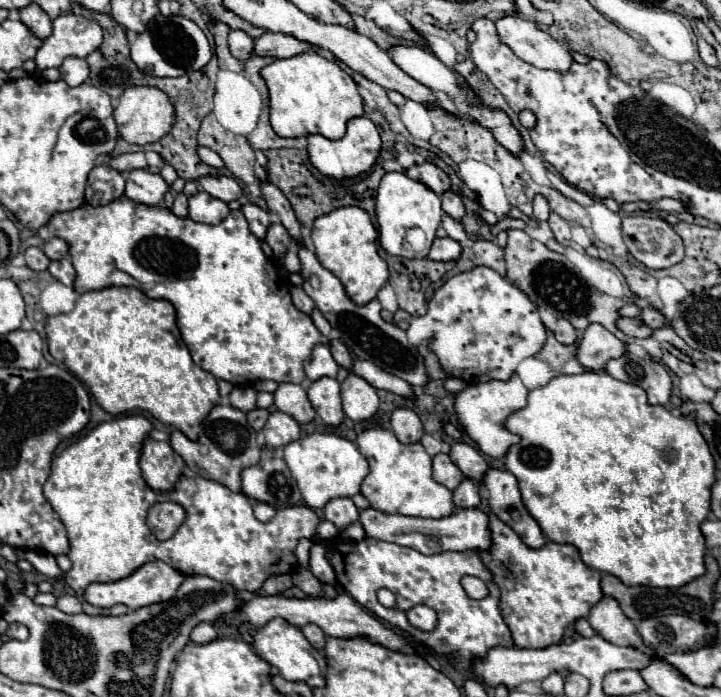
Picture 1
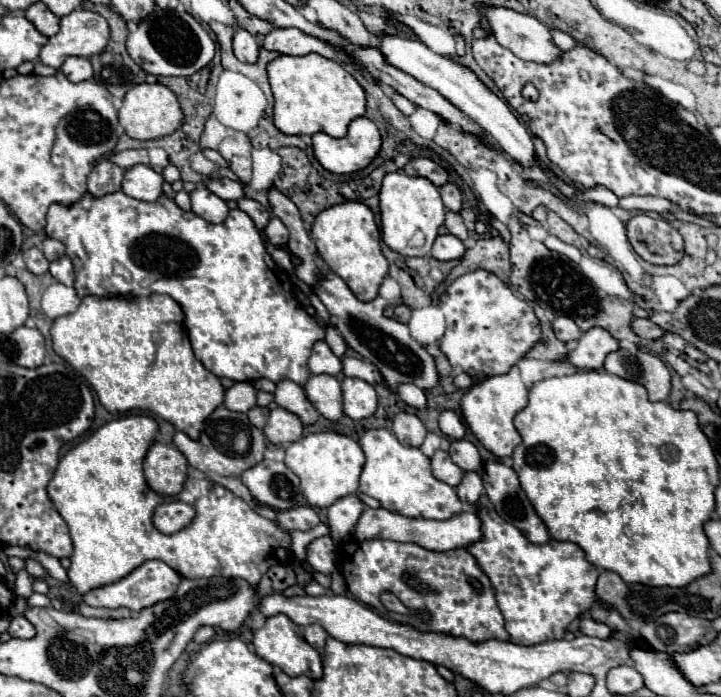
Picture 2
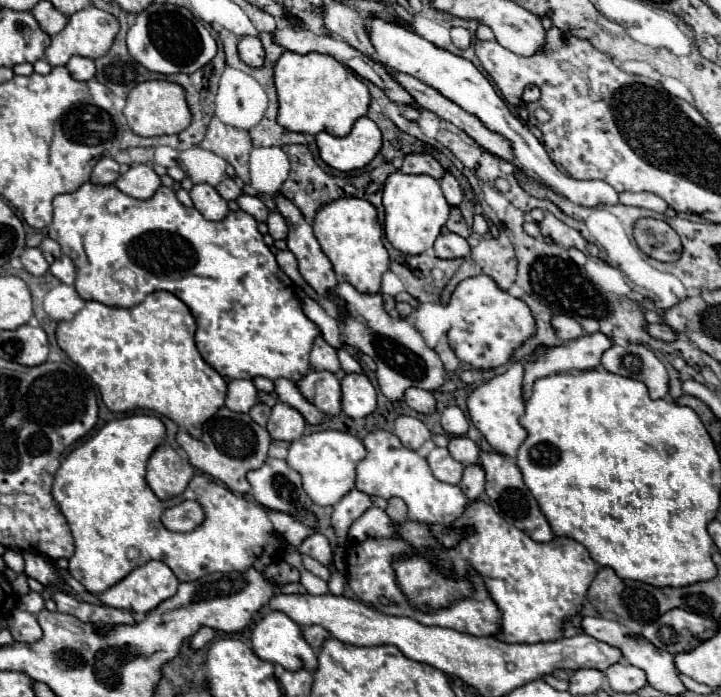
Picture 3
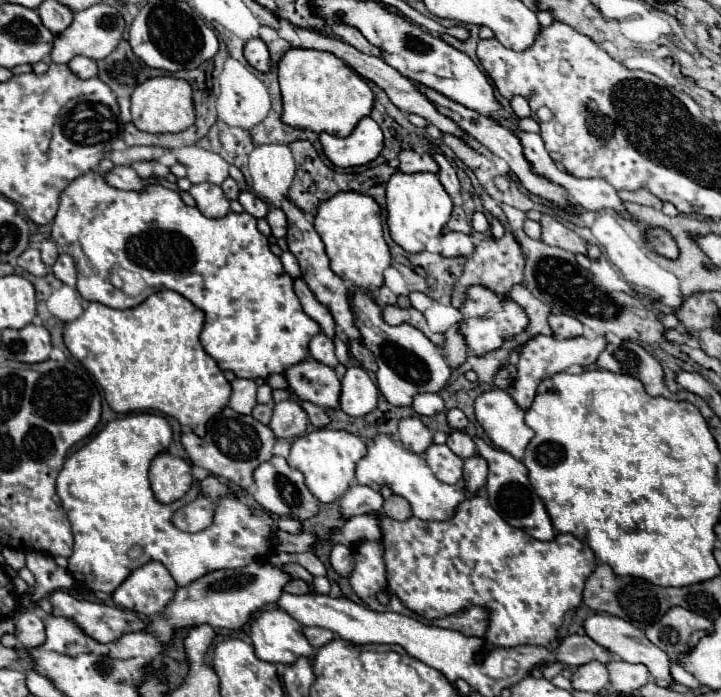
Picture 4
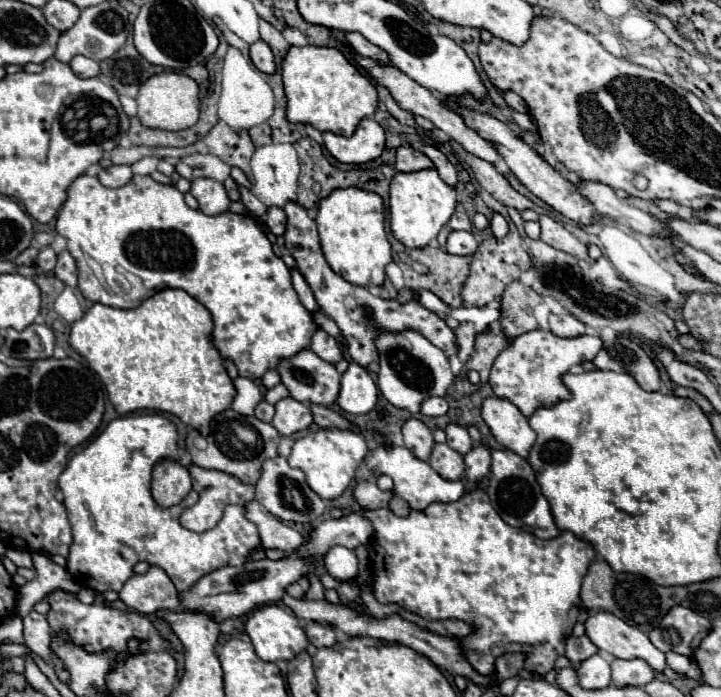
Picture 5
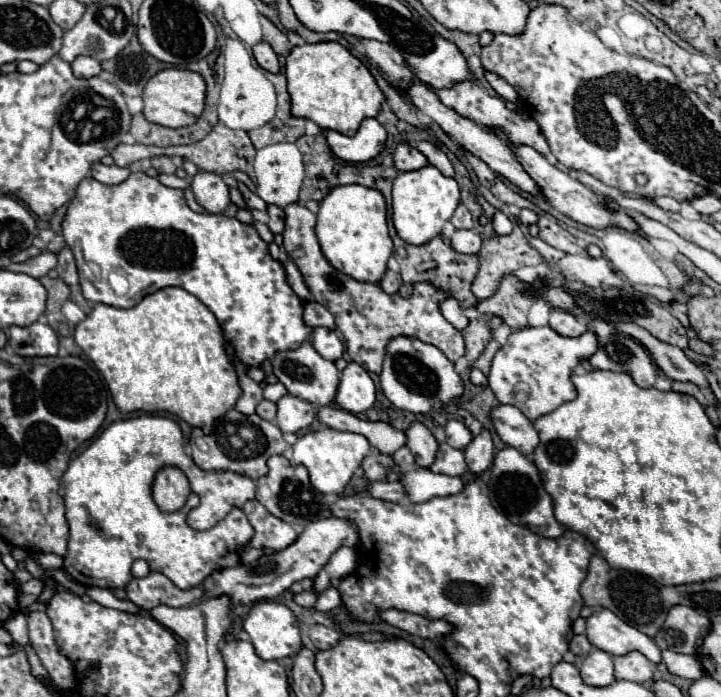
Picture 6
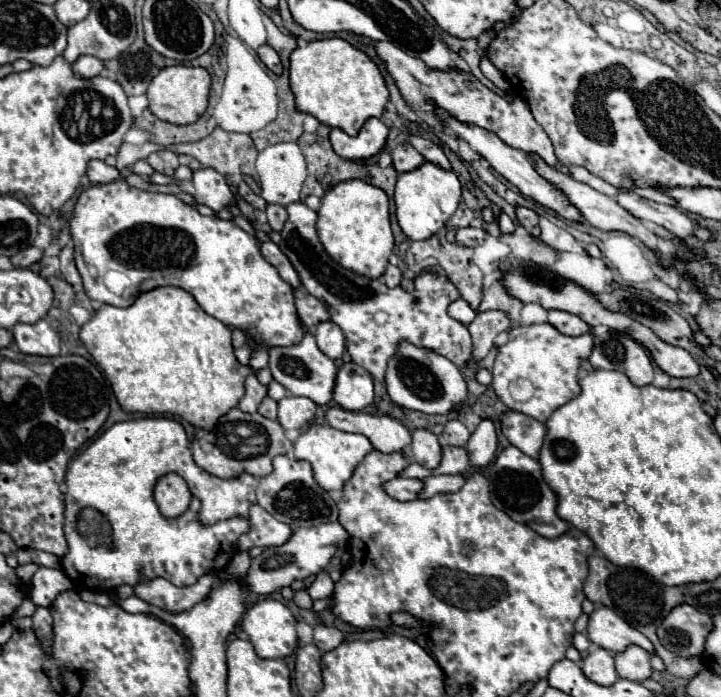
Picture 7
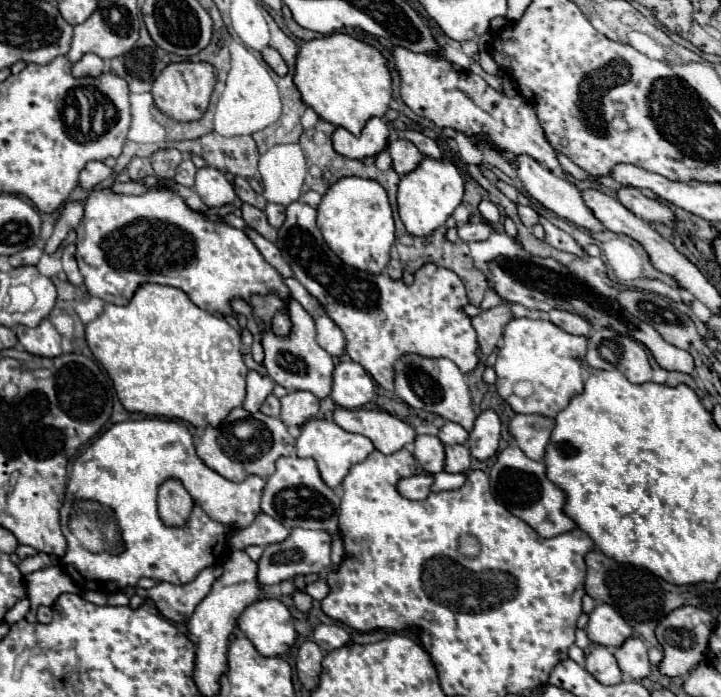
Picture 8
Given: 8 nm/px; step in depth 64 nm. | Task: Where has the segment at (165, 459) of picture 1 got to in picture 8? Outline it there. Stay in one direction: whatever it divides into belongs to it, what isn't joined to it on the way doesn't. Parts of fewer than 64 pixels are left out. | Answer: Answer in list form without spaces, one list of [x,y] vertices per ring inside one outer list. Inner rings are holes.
[[[166,480],[158,490],[158,514],[166,526],[184,526],[194,502],[178,480]]]

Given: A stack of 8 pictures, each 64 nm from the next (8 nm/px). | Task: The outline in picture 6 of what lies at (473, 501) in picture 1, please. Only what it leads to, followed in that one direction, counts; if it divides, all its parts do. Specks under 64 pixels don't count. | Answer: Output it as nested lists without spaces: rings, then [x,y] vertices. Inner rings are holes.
[[[482,428],[482,432],[474,436],[472,442],[466,446],[464,454],[466,454],[466,462],[472,474],[480,474],[486,468],[490,468],[492,458],[494,458],[494,444],[492,444],[490,430]]]

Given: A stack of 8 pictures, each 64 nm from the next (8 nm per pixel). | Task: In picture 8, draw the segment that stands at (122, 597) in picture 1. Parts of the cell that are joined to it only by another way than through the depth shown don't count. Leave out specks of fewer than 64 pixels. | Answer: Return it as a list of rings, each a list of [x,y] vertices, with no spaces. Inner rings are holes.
[[[214,564],[210,568],[204,568],[190,584],[170,584],[170,582],[160,582],[148,590],[138,588],[136,594],[142,598],[152,598],[160,614],[174,622],[174,624],[184,624],[192,614],[198,602],[206,598],[210,592],[212,584],[216,578],[222,574],[222,564]]]

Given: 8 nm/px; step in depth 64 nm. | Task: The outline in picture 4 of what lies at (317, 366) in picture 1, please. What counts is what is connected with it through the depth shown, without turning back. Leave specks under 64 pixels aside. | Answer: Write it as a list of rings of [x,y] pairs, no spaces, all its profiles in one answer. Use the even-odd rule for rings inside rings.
[[[324,332],[316,334],[316,336],[310,340],[310,354],[312,354],[312,358],[316,358],[318,362],[324,362],[324,364],[328,364],[328,366],[332,366],[332,368],[338,364],[338,358],[336,358],[336,354],[334,354],[334,344],[332,344],[332,340],[330,340]]]

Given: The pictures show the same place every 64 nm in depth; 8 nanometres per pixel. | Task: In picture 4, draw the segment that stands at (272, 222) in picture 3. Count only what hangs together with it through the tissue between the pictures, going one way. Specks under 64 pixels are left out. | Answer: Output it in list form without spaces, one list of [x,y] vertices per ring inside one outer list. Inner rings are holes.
[[[272,208],[272,210],[268,212],[266,220],[268,220],[270,228],[272,228],[272,236],[282,238],[282,236],[286,234],[286,216],[284,216],[284,212],[282,212],[280,208]]]

